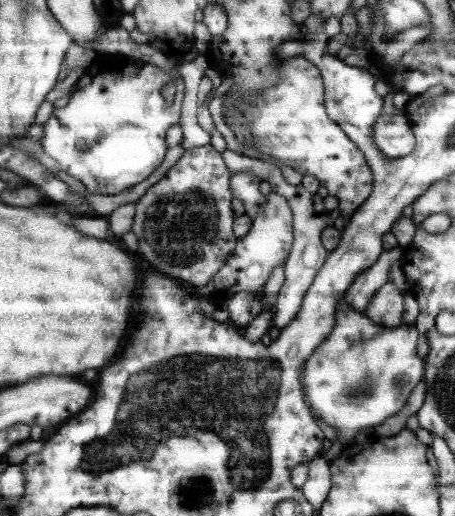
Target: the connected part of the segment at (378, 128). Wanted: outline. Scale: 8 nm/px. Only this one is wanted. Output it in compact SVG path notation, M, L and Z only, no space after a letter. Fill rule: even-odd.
M394 107L390 117L381 112L372 126L372 142L387 158L404 160L411 154L416 148L416 136L404 110Z

